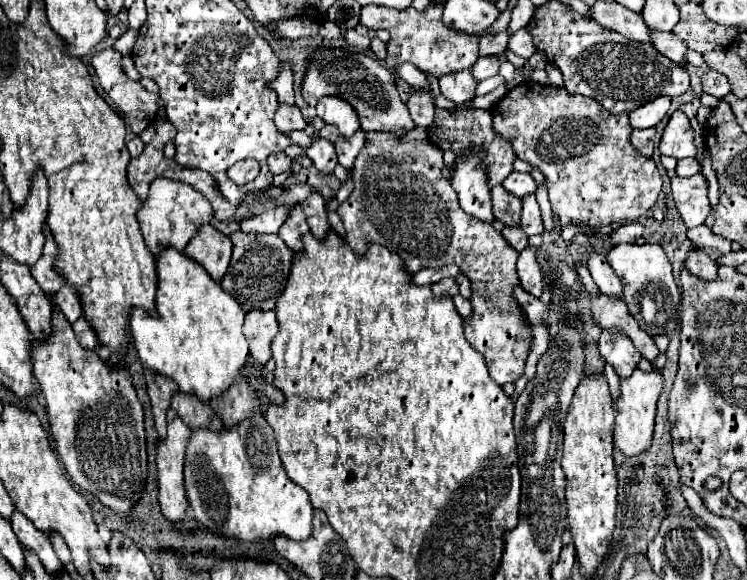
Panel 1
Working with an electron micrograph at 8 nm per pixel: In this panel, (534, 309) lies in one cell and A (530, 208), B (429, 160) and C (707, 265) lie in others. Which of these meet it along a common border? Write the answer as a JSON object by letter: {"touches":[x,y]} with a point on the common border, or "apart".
{"A":"apart","B":{"touches":[518,303]},"C":"apart"}

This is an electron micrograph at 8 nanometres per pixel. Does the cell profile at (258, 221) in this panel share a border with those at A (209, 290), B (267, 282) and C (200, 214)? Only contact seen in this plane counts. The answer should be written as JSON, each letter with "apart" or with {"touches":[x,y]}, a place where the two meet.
{"A":"apart","B":{"touches":[257,233]},"C":"apart"}

